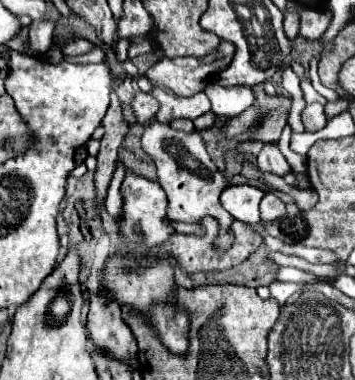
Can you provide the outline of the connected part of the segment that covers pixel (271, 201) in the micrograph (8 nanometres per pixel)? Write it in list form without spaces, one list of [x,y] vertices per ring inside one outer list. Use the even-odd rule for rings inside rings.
[[[267,196],[261,200],[261,218],[279,218],[281,212],[285,212],[285,202],[277,196]]]

